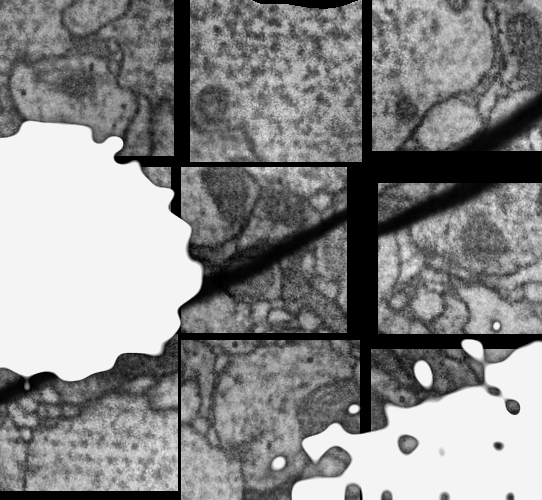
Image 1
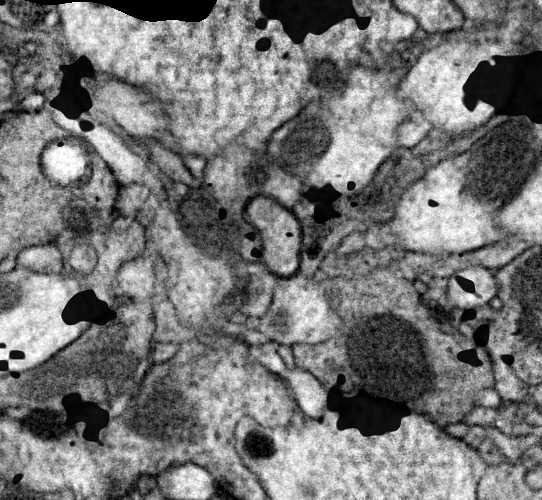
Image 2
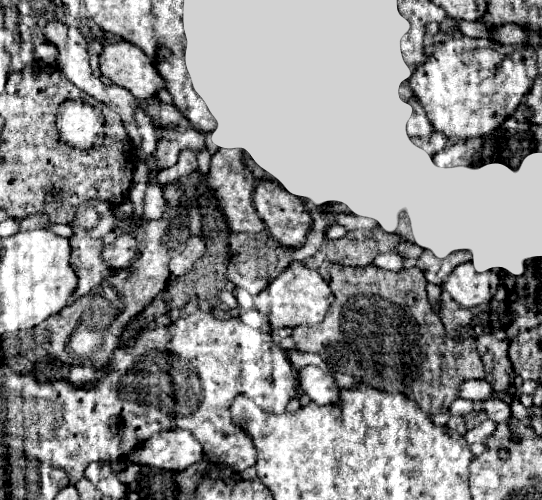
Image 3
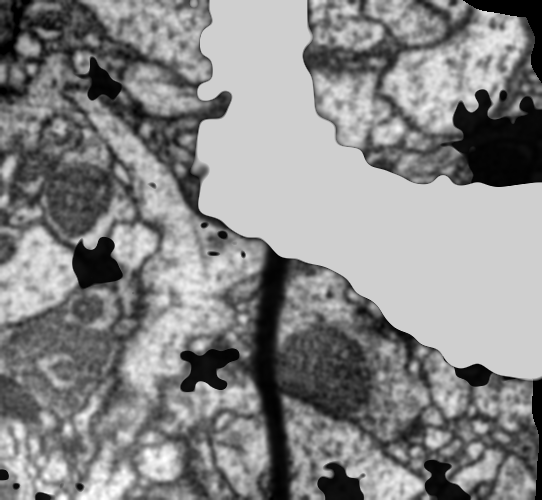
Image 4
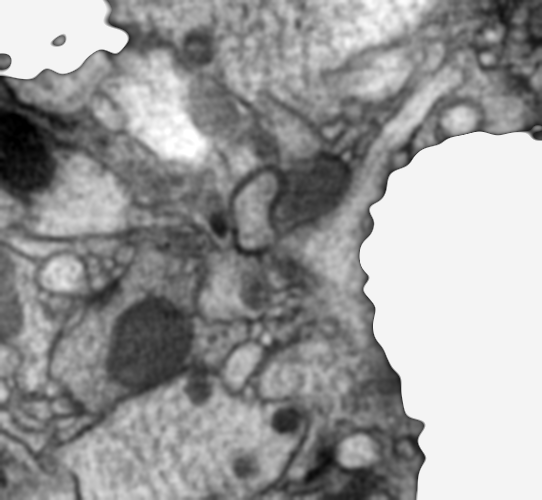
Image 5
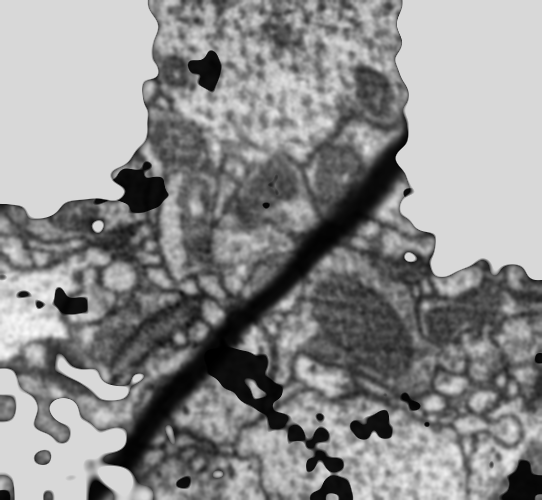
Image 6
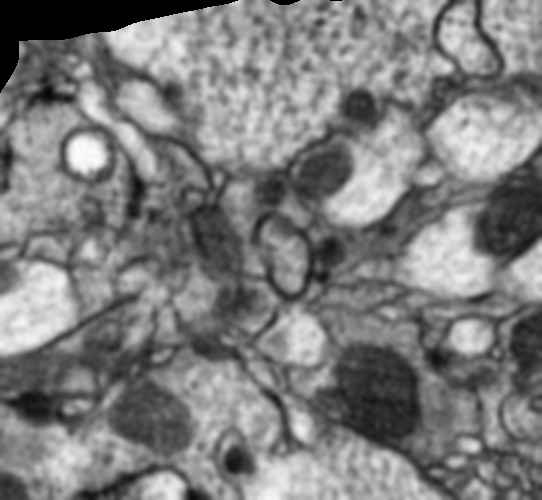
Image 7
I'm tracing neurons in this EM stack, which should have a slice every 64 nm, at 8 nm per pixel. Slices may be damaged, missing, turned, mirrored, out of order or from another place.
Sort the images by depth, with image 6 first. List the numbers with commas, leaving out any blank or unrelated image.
6, 1, 3, 7, 2, 5, 4

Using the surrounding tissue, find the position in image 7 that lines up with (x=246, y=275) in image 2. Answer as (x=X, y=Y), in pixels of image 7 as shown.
(x=252, y=291)

